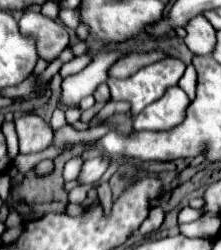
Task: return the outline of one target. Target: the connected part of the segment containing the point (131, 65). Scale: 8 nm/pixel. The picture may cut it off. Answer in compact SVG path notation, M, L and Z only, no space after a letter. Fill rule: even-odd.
M152 50L152 52L140 52L140 54L130 54L130 56L124 56L118 64L114 64L114 68L110 70L110 78L128 78L132 76L134 72L138 72L140 68L148 66L148 64L154 64L162 58L168 58L166 52L162 50Z

